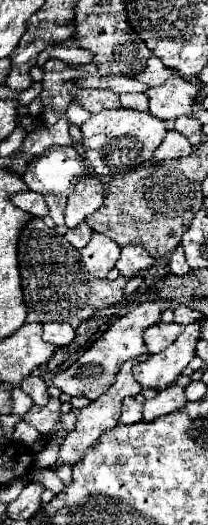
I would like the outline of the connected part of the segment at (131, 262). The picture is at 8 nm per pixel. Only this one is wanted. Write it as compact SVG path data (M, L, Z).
M124 245L116 269L120 271L120 275L130 277L136 271L148 269L152 265L154 265L154 257L150 257L142 245Z

